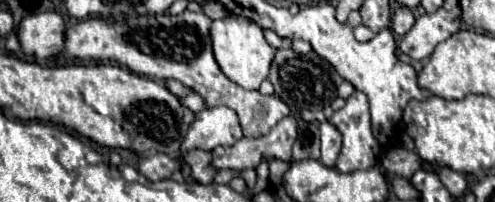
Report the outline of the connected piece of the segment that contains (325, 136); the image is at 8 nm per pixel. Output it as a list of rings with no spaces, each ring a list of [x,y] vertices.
[[[324,121],[320,125],[320,161],[326,165],[326,167],[334,167],[336,165],[336,159],[338,159],[338,153],[340,153],[340,147],[342,147],[342,135],[338,133],[338,129],[334,125],[330,125],[328,121]]]

